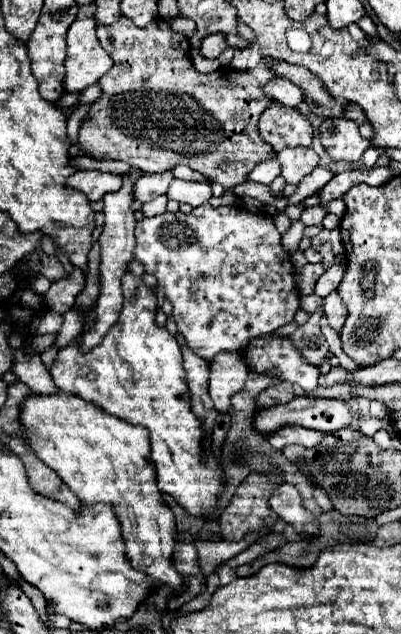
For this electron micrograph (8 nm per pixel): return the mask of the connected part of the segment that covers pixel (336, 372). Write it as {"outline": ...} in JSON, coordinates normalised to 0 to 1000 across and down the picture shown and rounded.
{"outline":[[[825,579],[825,585],[805,595],[800,591],[800,598],[796,598],[796,607],[830,607],[830,604],[840,604],[840,601],[850,601],[850,598],[865,598],[870,595],[870,585],[860,585],[855,579]]]}

